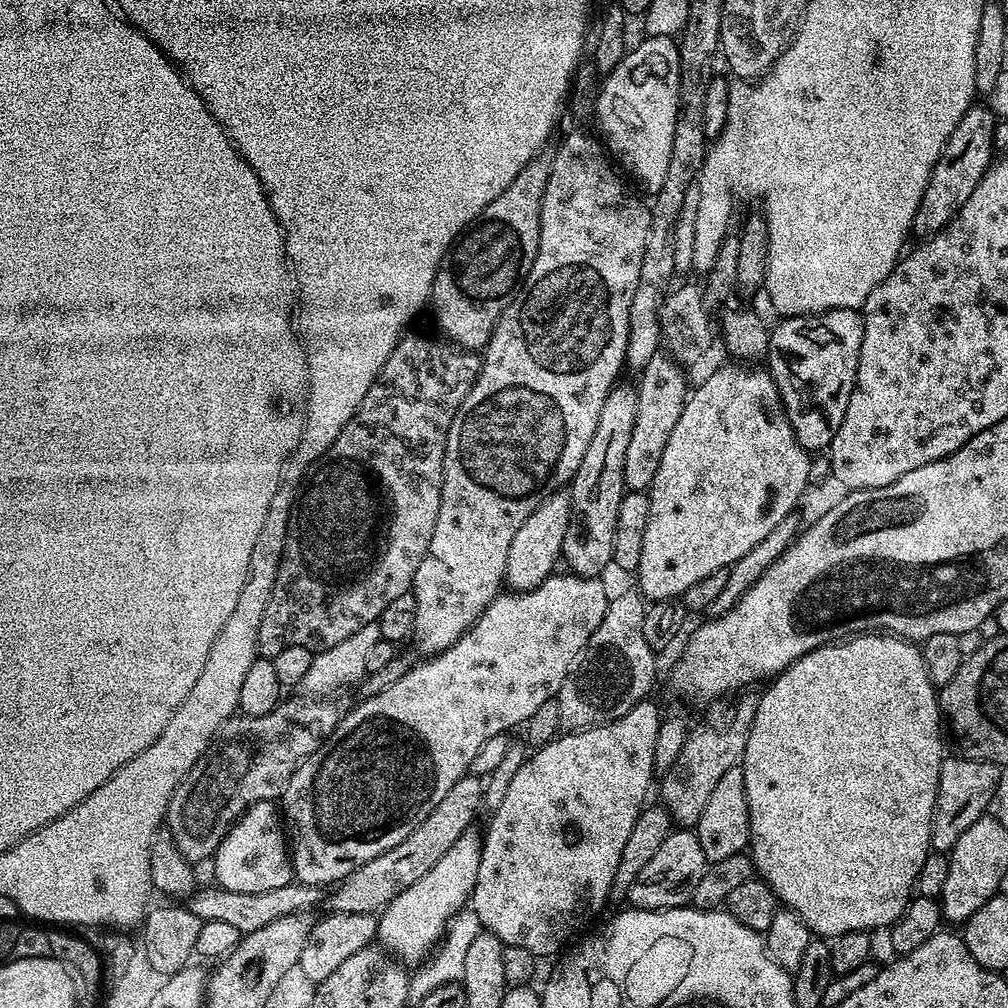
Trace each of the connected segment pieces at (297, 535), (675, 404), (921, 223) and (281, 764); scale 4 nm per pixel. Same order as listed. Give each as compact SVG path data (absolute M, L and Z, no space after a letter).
M405 334L396 343L396 349L386 358L386 366L378 374L378 378L366 390L366 398L362 398L362 406L353 412L350 422L338 434L338 438L328 447L328 452L305 475L296 494L296 503L288 519L288 533L284 557L278 566L278 578L274 578L274 590L270 590L270 602L266 602L266 614L262 614L262 626L258 626L257 653L261 657L271 658L282 654L286 646L306 646L312 653L326 650L345 641L360 627L374 624L380 619L388 603L394 598L409 595L412 579L430 546L430 538L434 534L434 522L438 522L438 506L442 502L442 482L444 481L444 459L446 458L446 442L452 420L456 417L458 406L470 394L474 382L480 373L481 357L475 351L461 348L443 339L427 340L424 336Z
M668 354L652 356L643 372L639 373L640 384L635 385L634 434L630 434L630 447L626 450L624 467L624 487L627 491L647 492L654 482L654 474L658 474L662 450L666 450L666 442L670 442L670 433L678 418L682 418L684 404L690 395L690 383L684 373L685 369Z
M984 102L973 103L972 107L962 114L958 126L954 126L954 134L946 138L946 146L942 146L942 154L930 174L930 182L922 194L922 202L918 202L918 210L914 210L914 222L911 235L916 238L927 238L938 234L966 206L966 198L974 194L974 186L982 182L986 170L994 163L992 150L997 147L995 130L998 117L993 109Z
M285 699L277 708L270 710L270 714L231 716L216 732L216 741L212 747L174 790L168 807L166 827L173 835L178 850L191 865L201 861L202 858L215 856L222 838L226 838L228 831L236 824L236 819L250 806L267 800L279 801L294 770L298 770L300 763L310 754L314 754L321 743L340 725L342 708L335 704L335 699L299 699Z

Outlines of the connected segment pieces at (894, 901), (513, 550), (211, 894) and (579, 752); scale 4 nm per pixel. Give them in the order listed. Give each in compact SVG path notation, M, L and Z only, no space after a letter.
M861 634L858 636L849 636L848 639L839 641L834 644L827 644L818 650L814 650L810 654L806 654L802 658L798 658L798 662L794 662L790 667L784 669L779 676L775 677L767 685L768 689L764 693L759 693L756 702L756 713L754 714L754 722L750 726L750 738L746 742L746 750L742 767L744 769L744 777L746 778L746 806L750 814L750 830L748 831L748 848L752 857L752 866L755 875L759 879L765 880L770 886L770 890L774 890L777 901L787 911L796 912L798 918L802 918L802 922L806 922L808 931L820 938L831 938L841 936L847 932L867 932L871 933L872 928L891 929L896 923L897 918L908 909L908 903L912 901L914 889L916 887L916 879L918 878L918 870L922 870L922 862L928 856L932 846L930 838L930 830L932 829L932 812L936 809L936 795L938 794L938 778L940 777L940 767L946 759L946 751L944 752L944 740L940 737L940 728L942 732L942 713L940 711L940 701L938 699L937 685L933 684L930 674L926 670L926 662L924 661L924 653L911 640L901 640L899 636L891 634Z
M567 491L555 492L548 496L522 522L518 534L514 534L514 542L510 542L510 554L506 554L506 574L504 575L507 587L512 592L529 592L544 581L547 576L553 575L552 568L561 559L562 538L566 538L566 526L570 526L570 514L572 513L572 497Z
M299 882L278 886L278 890L266 890L262 894L238 894L234 890L226 890L219 886L197 887L186 906L204 922L227 922L242 934L247 934L254 930L262 930L262 926L270 926L270 922L278 922L278 918L308 914L319 902L320 892L321 889L315 884Z
M645 698L639 700L635 706L632 707L629 712L622 714L622 718L618 718L614 722L609 724L603 724L597 728L585 728L583 730L568 730L563 734L556 737L555 740L551 740L546 746L535 749L525 759L522 766L518 766L518 774L514 774L513 780L510 782L510 787L507 788L506 794L502 797L502 802L498 802L498 806L494 809L491 809L490 815L492 816L488 820L488 829L485 832L482 832L482 843L480 846L480 861L478 862L478 878L474 882L472 887L472 894L470 897L470 909L476 915L476 920L480 923L479 927L486 932L493 932L496 937L504 943L505 946L522 946L522 950L530 950L538 958L544 958L544 956L552 956L580 927L583 926L587 920L592 920L600 911L604 908L604 903L609 903L610 897L612 895L612 883L614 882L614 874L618 870L618 862L622 858L622 849L626 847L627 840L630 839L630 830L634 830L634 822L638 822L638 814L646 806L646 801L649 799L648 796L648 787L652 784L652 776L656 772L656 767L654 766L654 742L658 742L658 730L660 729L660 721L662 719L662 712L659 712L654 705L651 704L651 699Z

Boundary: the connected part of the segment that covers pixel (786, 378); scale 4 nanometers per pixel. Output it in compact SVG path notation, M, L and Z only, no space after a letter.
M835 308L829 312L815 312L812 316L790 316L779 322L781 324L771 329L768 338L766 370L780 391L784 412L798 442L809 453L816 454L819 448L827 449L831 445L834 434L838 434L838 426L842 426L846 406L850 406L850 394L858 374L858 354L862 350L864 317L854 308Z

